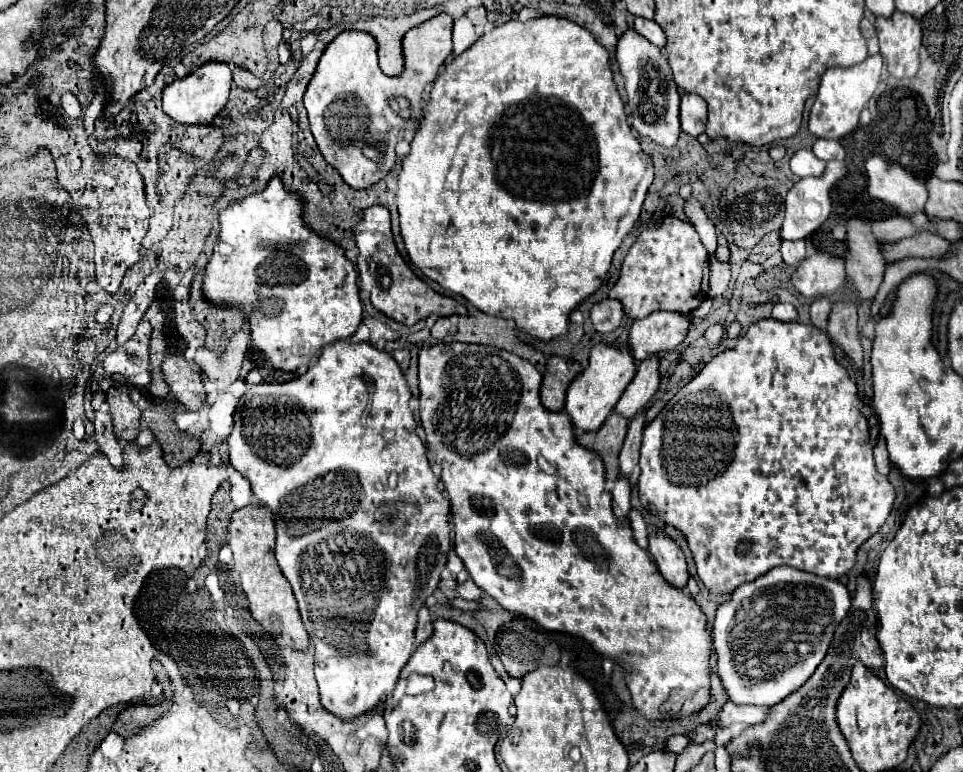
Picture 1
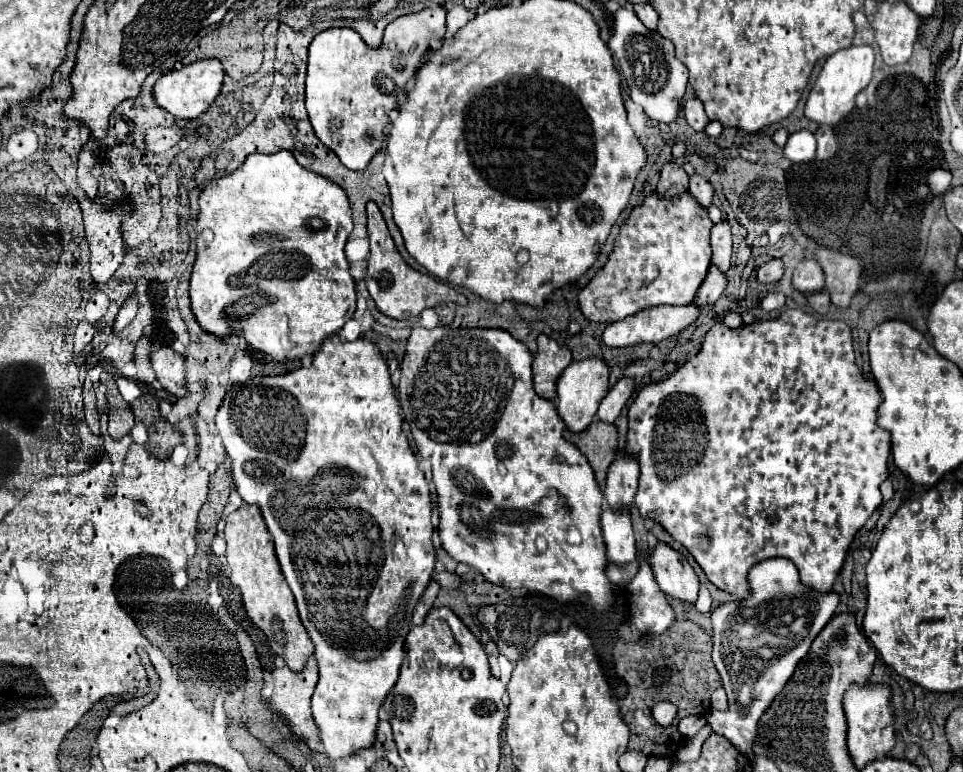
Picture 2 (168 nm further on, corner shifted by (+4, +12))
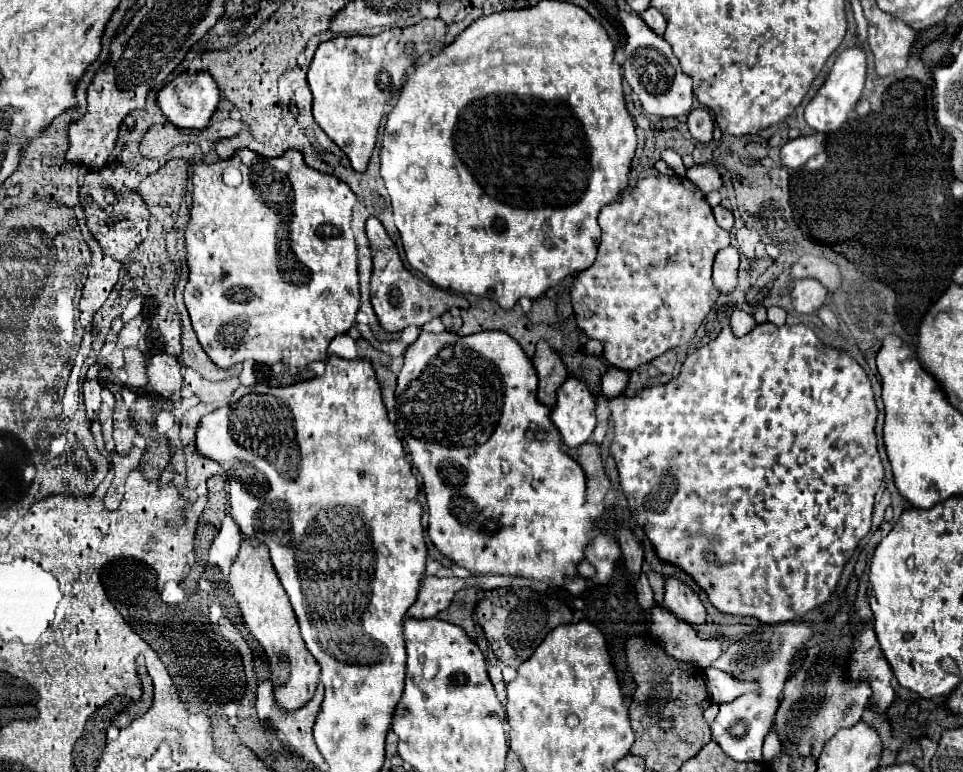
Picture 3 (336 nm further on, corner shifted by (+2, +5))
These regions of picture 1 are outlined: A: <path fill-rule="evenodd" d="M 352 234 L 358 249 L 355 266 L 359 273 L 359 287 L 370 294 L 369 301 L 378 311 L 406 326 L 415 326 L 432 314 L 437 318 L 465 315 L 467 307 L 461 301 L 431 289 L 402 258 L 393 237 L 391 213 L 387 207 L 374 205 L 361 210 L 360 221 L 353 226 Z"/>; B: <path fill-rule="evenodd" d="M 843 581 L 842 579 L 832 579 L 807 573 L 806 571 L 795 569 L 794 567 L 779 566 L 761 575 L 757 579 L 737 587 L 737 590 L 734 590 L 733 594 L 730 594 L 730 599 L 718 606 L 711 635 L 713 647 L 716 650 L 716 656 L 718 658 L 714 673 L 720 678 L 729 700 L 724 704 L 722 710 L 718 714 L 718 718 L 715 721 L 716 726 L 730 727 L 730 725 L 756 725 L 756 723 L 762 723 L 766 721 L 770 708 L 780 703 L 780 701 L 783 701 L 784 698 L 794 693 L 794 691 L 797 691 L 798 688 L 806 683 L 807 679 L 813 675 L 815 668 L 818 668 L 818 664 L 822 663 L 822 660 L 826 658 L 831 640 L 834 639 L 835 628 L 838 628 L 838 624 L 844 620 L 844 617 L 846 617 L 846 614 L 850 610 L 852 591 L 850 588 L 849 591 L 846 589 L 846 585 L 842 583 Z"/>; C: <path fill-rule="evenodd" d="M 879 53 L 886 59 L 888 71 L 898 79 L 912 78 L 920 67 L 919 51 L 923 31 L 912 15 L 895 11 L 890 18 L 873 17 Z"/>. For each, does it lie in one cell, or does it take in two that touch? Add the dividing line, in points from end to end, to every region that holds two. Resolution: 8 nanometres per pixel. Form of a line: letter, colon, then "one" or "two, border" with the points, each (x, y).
A: one
B: two, border (728, 700), (736, 703), (749, 703), (770, 707)
C: one

